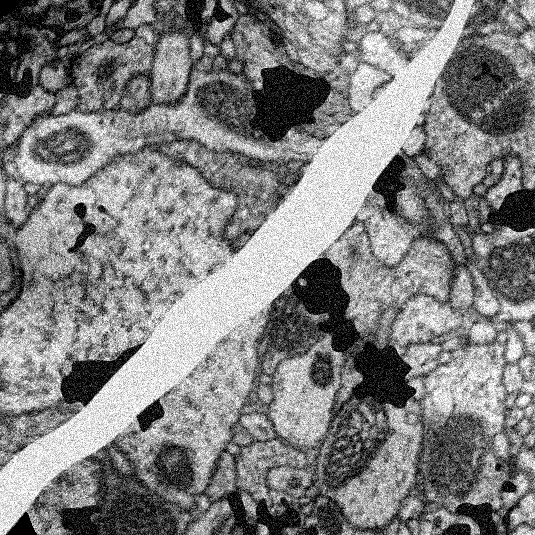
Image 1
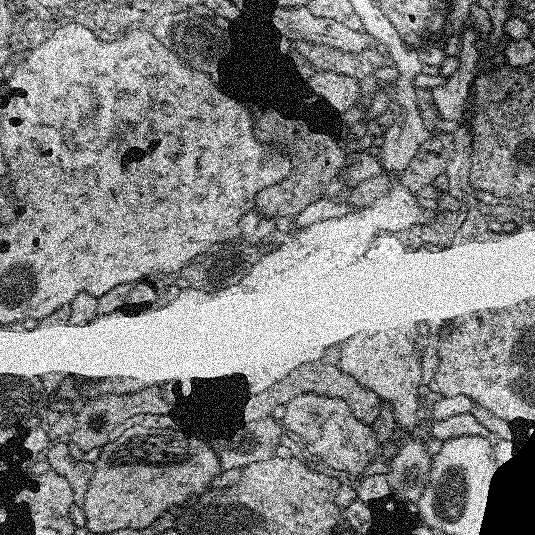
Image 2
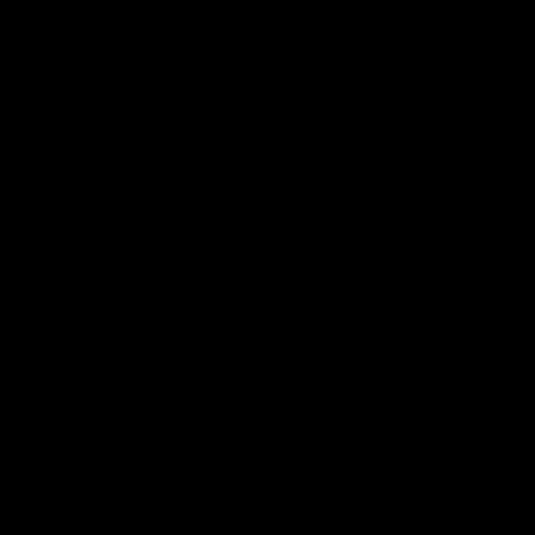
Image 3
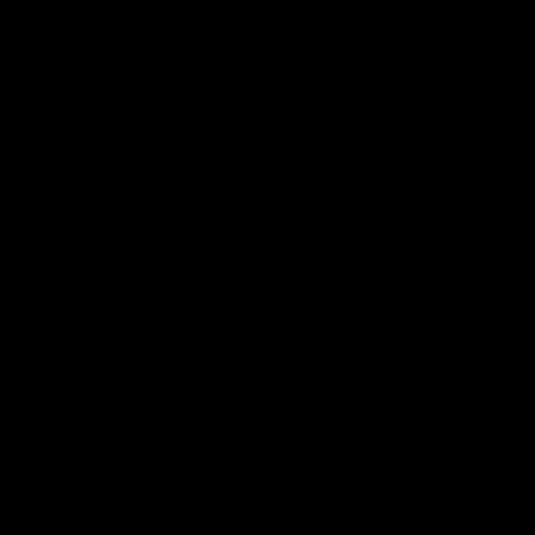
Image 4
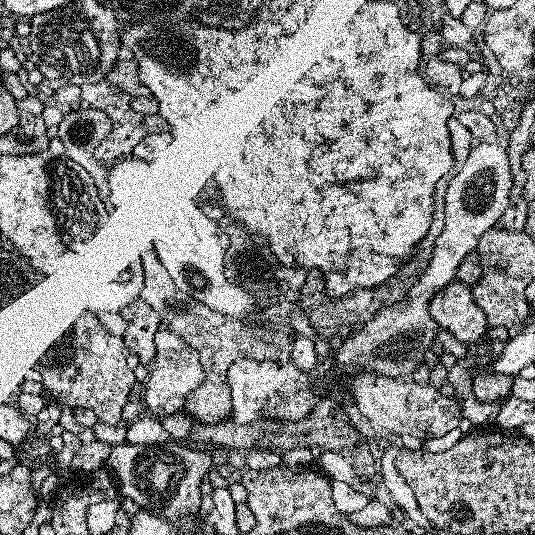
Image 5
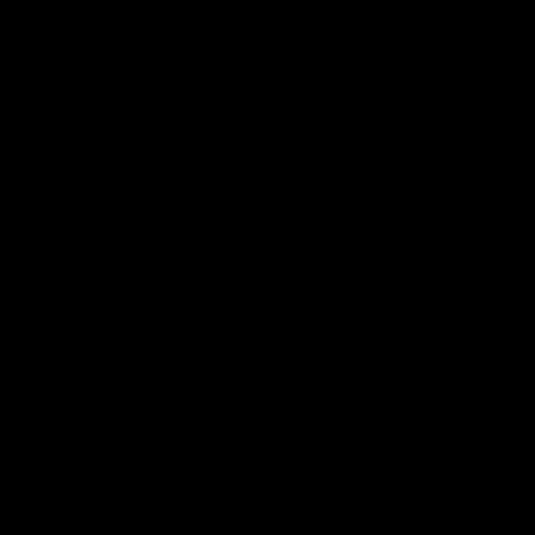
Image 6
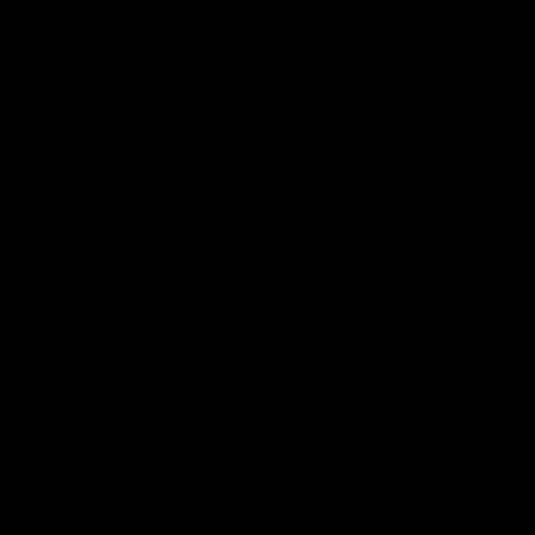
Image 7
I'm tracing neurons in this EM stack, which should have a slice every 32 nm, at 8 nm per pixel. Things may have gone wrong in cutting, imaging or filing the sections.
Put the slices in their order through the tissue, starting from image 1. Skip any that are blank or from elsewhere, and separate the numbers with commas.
1, 5, 2

